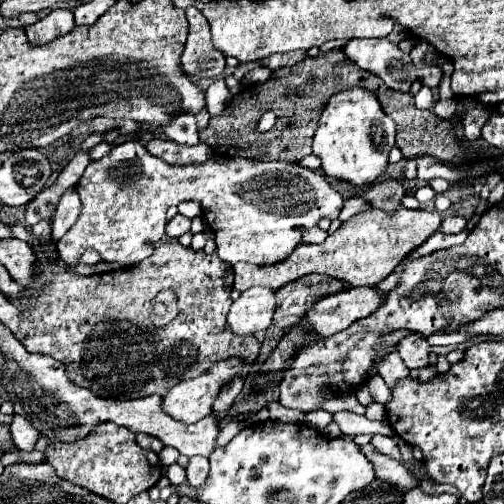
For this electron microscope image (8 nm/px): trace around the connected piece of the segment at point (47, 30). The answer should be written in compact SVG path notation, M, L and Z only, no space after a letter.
M55 9L49 15L41 17L37 23L27 25L25 33L33 45L45 45L57 39L59 35L65 35L73 29L73 11L71 9Z

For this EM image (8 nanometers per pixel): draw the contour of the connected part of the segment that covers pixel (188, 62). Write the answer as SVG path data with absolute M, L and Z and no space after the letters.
M195 7L185 9L185 15L189 21L189 35L181 55L181 69L185 69L185 75L189 77L217 77L225 69L225 55L221 55L221 51L211 45L207 19Z

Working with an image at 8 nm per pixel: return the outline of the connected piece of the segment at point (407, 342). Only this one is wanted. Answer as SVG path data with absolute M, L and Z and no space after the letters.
M411 333L407 337L403 337L399 343L397 343L397 353L401 355L401 359L405 361L405 365L409 369L415 369L415 367L425 367L429 365L427 363L427 355L429 355L429 343L417 335L417 333Z

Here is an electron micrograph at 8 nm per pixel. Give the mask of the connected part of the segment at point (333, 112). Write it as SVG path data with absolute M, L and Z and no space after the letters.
M351 87L333 95L325 105L319 127L313 135L313 155L321 159L321 171L359 187L377 181L377 177L385 171L387 155L393 145L395 123L381 109L377 95L365 87Z

